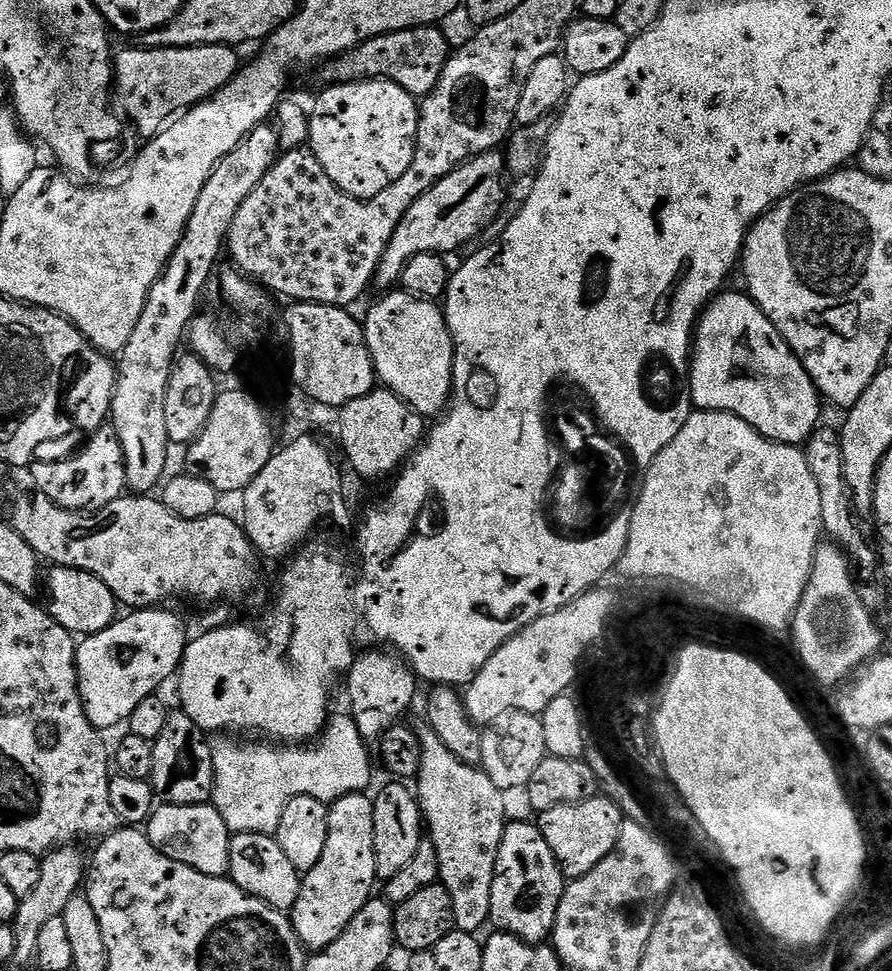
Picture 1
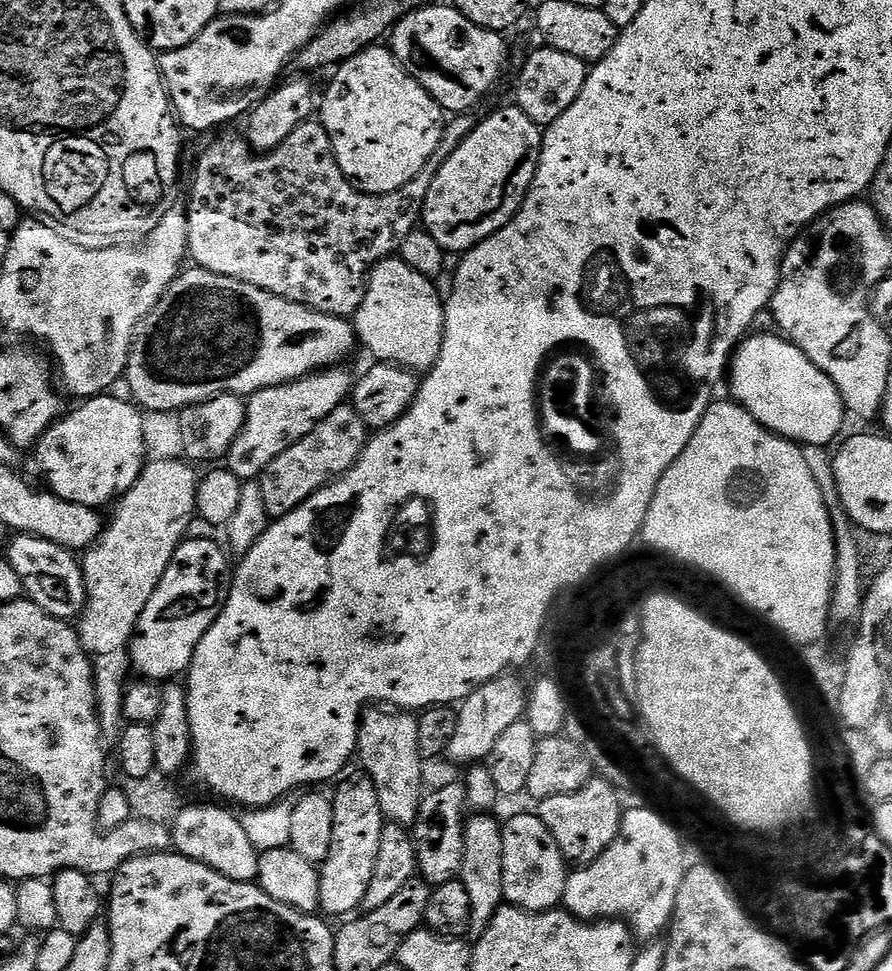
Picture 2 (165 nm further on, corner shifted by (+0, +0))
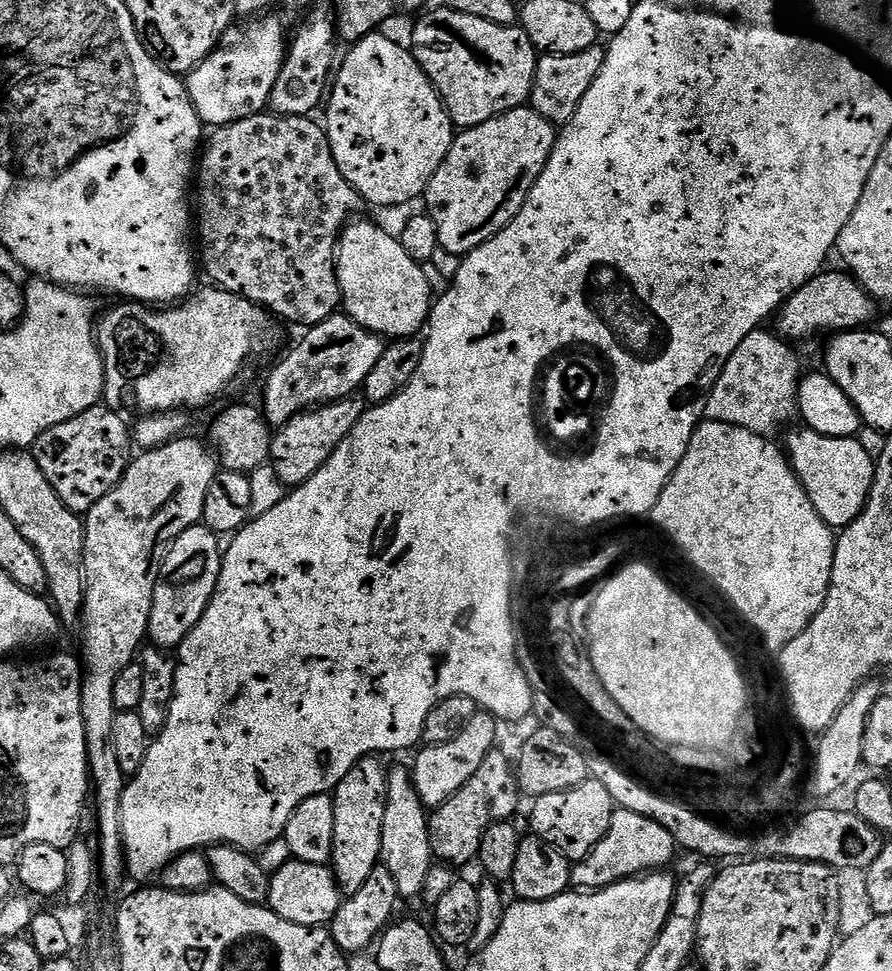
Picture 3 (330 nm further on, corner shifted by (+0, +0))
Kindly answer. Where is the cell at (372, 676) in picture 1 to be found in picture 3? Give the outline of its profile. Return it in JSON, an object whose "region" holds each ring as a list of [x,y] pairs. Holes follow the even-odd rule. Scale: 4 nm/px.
{"region":[[[407,767],[387,769],[388,793],[386,794],[386,818],[382,826],[382,846],[380,864],[390,870],[394,886],[405,901],[423,897],[426,886],[426,874],[434,867],[434,857],[430,846],[428,829],[429,809],[418,798],[418,790],[412,781],[412,773]]]}

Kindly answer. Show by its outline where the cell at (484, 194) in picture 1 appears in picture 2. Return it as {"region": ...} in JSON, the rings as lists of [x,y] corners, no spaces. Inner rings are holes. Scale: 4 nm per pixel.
{"region":[[[515,106],[500,108],[481,119],[473,128],[472,133],[463,140],[441,164],[434,182],[424,199],[422,228],[438,242],[445,253],[463,254],[477,248],[483,240],[488,240],[502,230],[514,218],[514,214],[522,206],[530,186],[534,182],[534,174],[540,165],[540,145],[542,143],[541,125],[530,122]]]}

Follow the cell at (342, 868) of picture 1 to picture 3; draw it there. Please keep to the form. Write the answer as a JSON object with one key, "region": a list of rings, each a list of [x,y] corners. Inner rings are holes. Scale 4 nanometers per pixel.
{"region":[[[376,758],[358,761],[338,782],[335,792],[331,793],[334,802],[334,846],[330,867],[336,876],[336,885],[345,897],[358,894],[370,870],[380,864],[382,846],[382,826],[386,818],[386,794],[388,793],[388,774],[385,765],[380,765]]]}

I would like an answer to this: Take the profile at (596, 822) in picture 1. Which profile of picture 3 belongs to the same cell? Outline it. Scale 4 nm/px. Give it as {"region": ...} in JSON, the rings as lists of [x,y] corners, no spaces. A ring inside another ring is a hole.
{"region":[[[591,778],[574,786],[574,790],[558,790],[558,794],[537,796],[531,804],[531,831],[538,839],[554,846],[554,850],[558,850],[570,862],[585,860],[590,850],[594,850],[594,846],[606,838],[606,830],[610,830],[610,818],[617,809],[606,786]]]}

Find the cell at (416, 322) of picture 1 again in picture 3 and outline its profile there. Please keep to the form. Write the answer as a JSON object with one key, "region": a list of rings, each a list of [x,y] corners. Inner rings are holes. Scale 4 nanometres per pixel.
{"region":[[[357,219],[349,223],[340,234],[340,243],[336,253],[336,277],[340,283],[340,299],[343,311],[354,322],[358,322],[366,330],[375,332],[385,338],[412,338],[416,332],[425,327],[432,314],[434,295],[432,284],[423,272],[421,261],[410,258],[406,250],[402,250],[399,239],[392,236],[384,228],[371,224],[368,220]]]}

